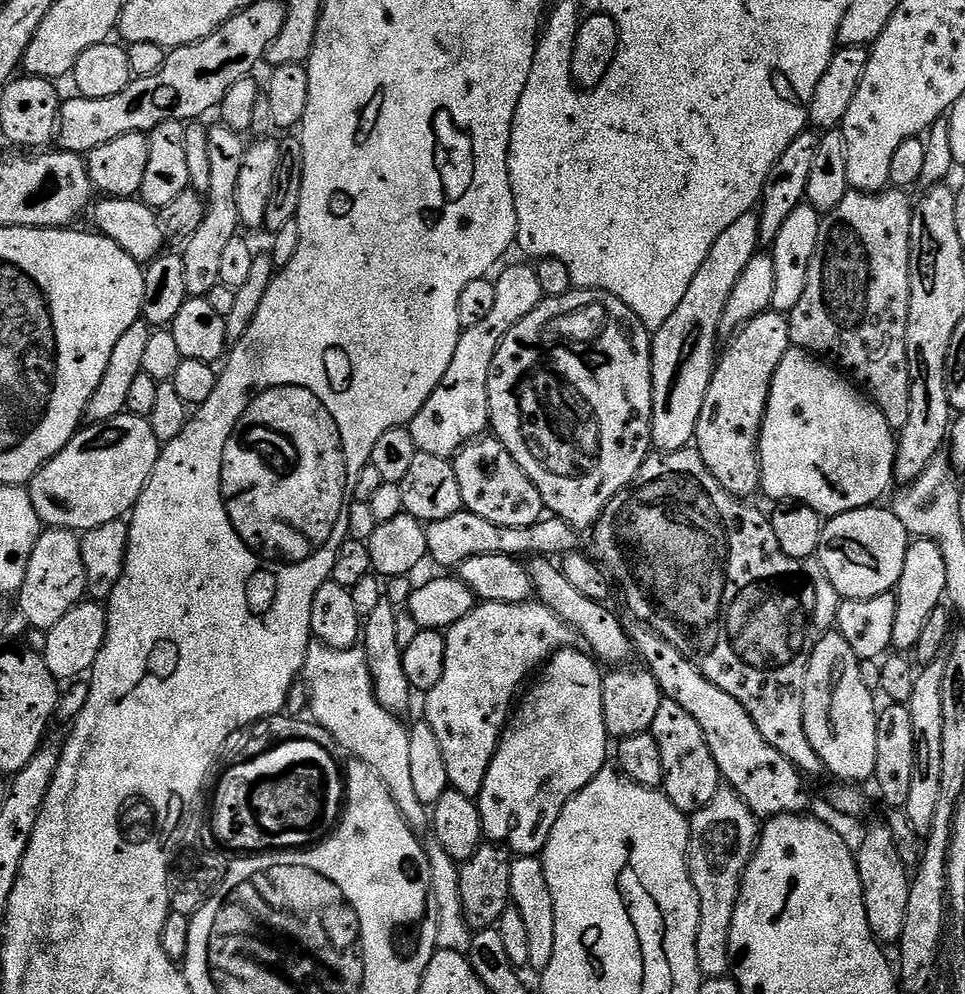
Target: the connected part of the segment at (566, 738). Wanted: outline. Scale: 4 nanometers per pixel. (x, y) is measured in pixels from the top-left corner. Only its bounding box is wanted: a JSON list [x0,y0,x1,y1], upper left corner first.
[478,646,610,856]

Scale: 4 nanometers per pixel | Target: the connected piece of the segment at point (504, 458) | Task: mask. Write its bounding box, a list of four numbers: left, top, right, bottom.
[454,434,545,526]

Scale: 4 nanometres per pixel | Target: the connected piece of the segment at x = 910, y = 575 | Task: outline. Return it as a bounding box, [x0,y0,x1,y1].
[892,539,948,654]

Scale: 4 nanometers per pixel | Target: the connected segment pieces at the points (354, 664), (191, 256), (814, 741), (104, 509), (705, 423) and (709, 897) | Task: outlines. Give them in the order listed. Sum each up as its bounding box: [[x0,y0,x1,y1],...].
[[302,642,429,830],[182,122,245,298],[804,630,878,786],[26,414,161,534],[694,310,793,498],[688,786,758,978]]

